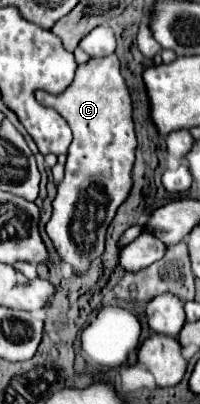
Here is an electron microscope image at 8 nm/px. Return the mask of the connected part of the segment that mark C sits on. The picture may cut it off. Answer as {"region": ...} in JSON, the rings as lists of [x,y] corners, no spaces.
{"region":[[[106,55],[88,59],[78,65],[74,81],[64,93],[46,95],[46,91],[36,91],[36,101],[44,107],[56,109],[74,133],[68,149],[64,181],[58,185],[46,233],[50,235],[60,259],[70,263],[76,271],[84,271],[102,255],[106,229],[132,189],[136,135],[130,93],[120,75],[118,57]]]}

